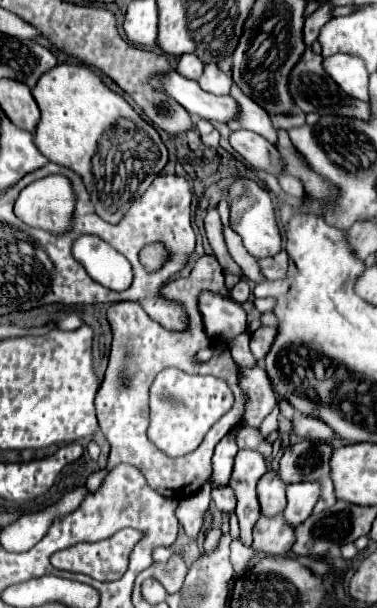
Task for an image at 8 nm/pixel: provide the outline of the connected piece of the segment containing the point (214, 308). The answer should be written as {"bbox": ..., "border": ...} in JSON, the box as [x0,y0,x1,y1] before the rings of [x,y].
{"bbox":[199,292,247,342],"border":[[[201,292],[199,312],[205,332],[213,342],[227,342],[233,334],[247,330],[247,314],[233,298],[223,298],[215,292]]]}

